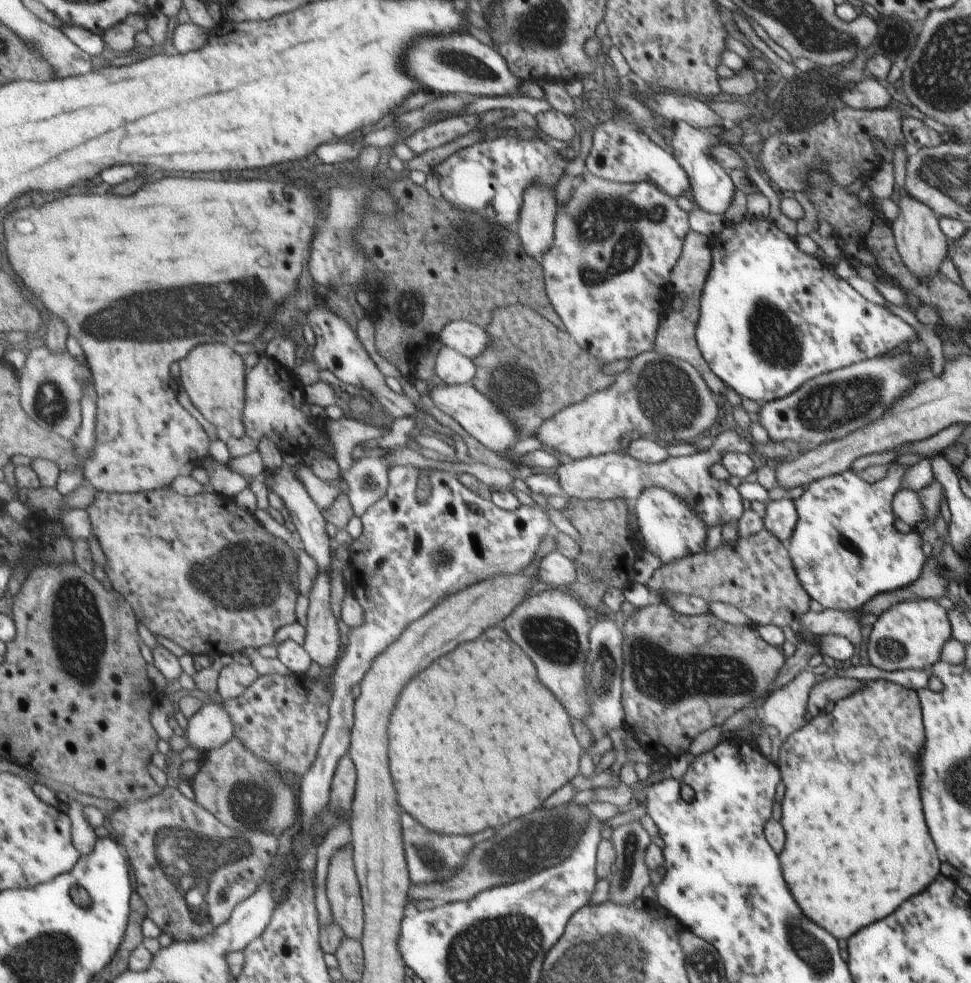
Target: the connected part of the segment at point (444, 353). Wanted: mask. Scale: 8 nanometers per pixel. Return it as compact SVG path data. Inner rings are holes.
M442 345L435 362L435 378L449 385L474 383L478 362L464 353Z

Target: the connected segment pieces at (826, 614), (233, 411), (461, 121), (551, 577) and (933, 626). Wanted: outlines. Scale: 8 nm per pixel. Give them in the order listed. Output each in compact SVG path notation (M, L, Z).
M824 609L822 612L815 613L808 610L806 614L803 614L799 620L804 625L803 631L812 635L838 635L844 639L850 641L854 646L858 646L862 642L862 633L860 633L860 617L864 613L859 614L858 611L843 611L842 609Z
M228 343L198 345L180 362L182 386L203 416L226 435L244 438L247 435L247 370L244 356Z
M476 115L451 116L414 132L405 139L405 144L415 154L432 150L453 141L461 135L476 128Z
M558 551L550 552L542 558L538 570L539 581L556 585L572 584L577 581L576 563Z
M935 599L904 601L884 611L873 625L868 654L870 664L881 671L927 669L941 660L942 646L950 640L950 616Z

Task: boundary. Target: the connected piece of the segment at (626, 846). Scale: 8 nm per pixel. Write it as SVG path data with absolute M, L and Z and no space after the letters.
M638 820L621 825L608 833L616 851L614 870L607 876L608 901L615 905L631 905L637 898L642 897L644 888L650 881L649 868L645 863L645 850L651 843L651 837Z

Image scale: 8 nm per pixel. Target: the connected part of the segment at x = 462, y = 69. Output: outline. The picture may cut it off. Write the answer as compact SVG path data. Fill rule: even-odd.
M466 32L452 36L424 36L420 44L414 44L406 52L406 70L420 78L426 88L438 90L438 93L454 93L473 98L516 96L516 88L523 82L511 71L502 54L478 42Z

